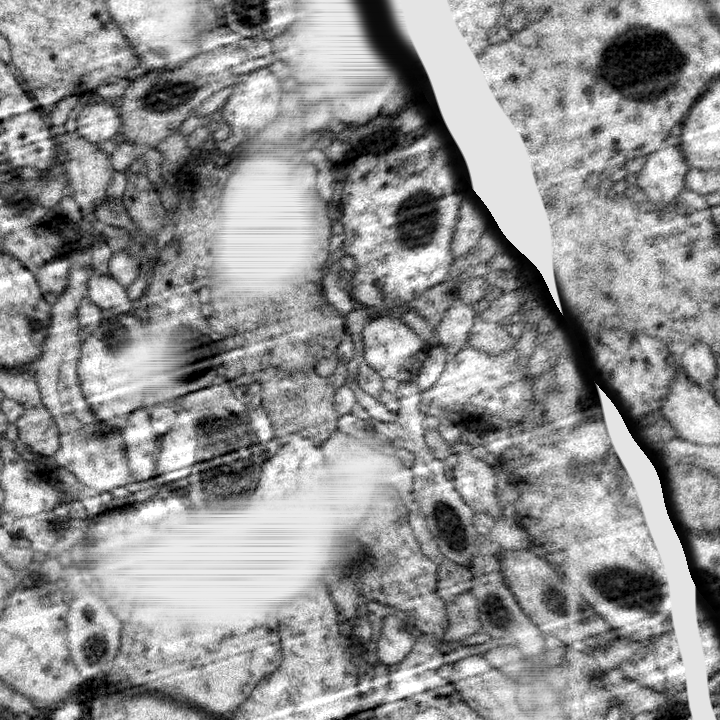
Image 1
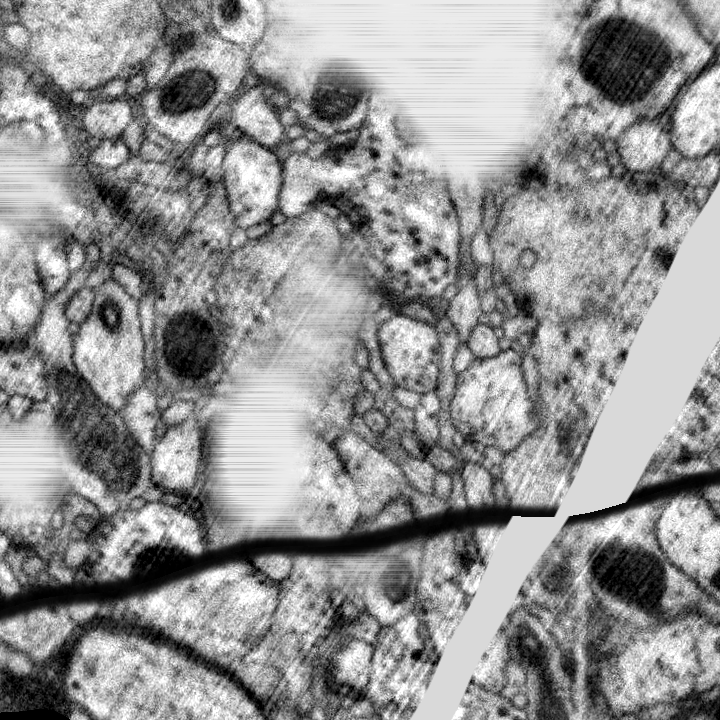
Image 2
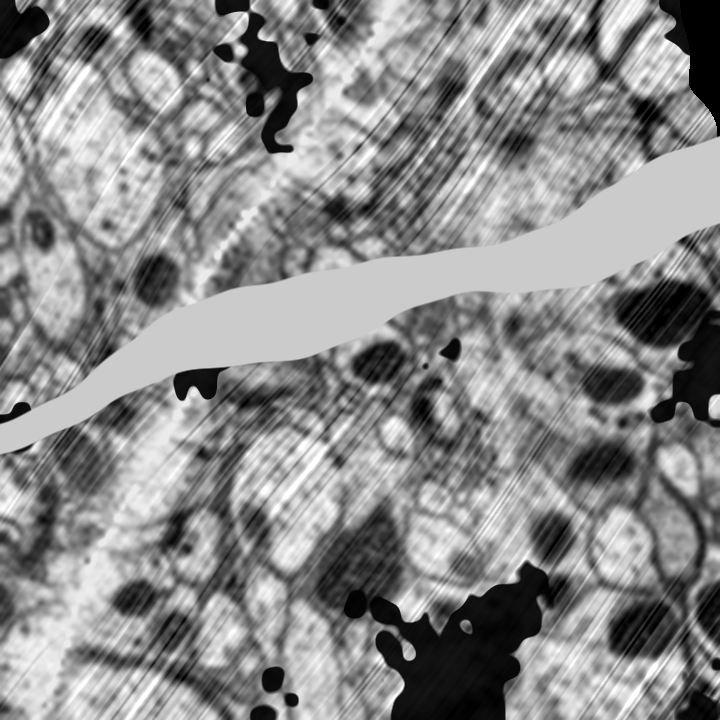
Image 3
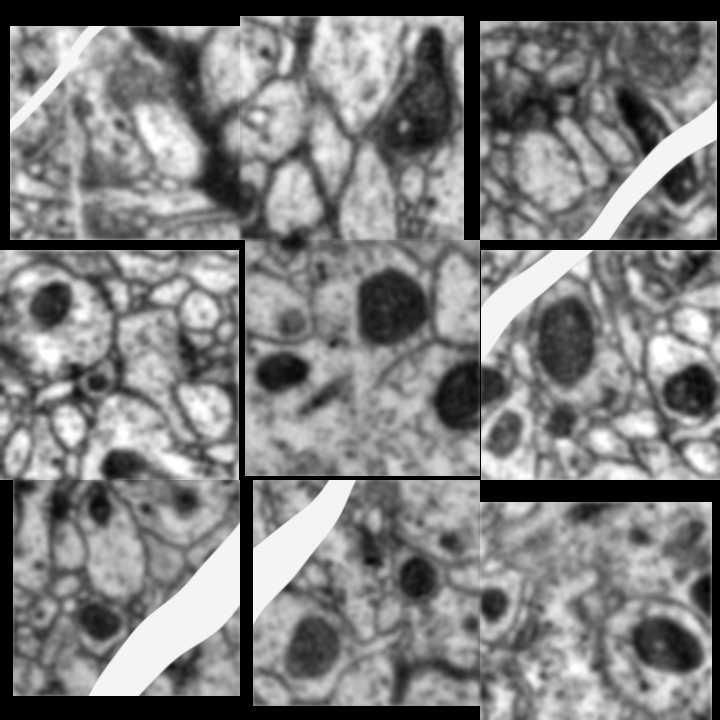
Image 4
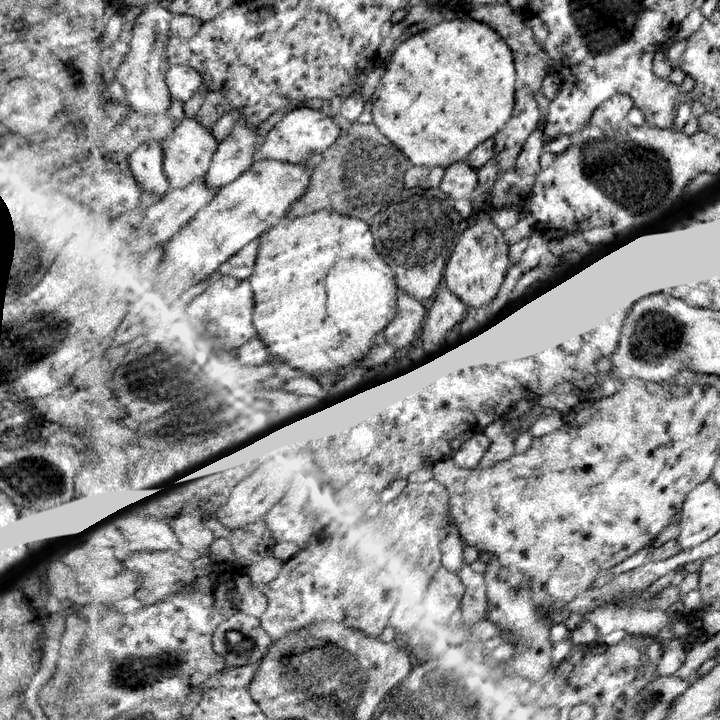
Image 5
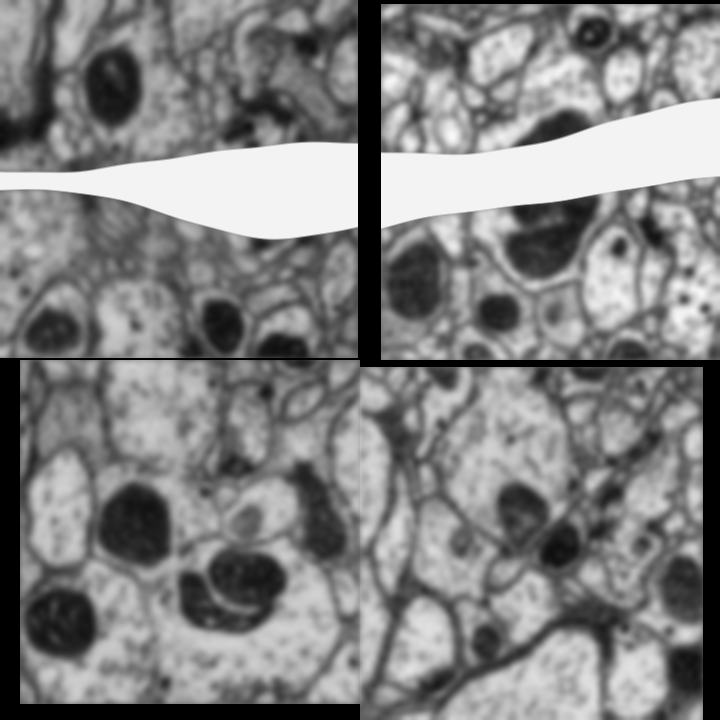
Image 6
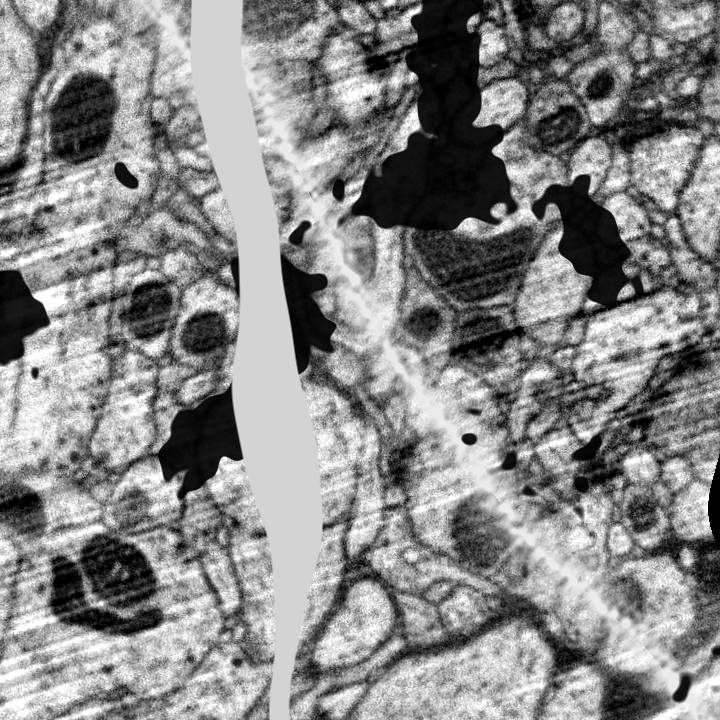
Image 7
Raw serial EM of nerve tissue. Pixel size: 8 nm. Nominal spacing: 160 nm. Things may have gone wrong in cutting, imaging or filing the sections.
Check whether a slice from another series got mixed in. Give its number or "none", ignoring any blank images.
5

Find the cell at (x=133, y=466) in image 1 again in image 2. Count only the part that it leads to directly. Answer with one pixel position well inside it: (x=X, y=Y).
(x=140, y=414)

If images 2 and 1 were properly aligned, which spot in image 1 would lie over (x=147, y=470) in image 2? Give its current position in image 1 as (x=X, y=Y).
(x=149, y=462)

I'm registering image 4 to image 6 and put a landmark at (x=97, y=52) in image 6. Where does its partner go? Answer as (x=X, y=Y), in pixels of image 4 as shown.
(x=125, y=139)

